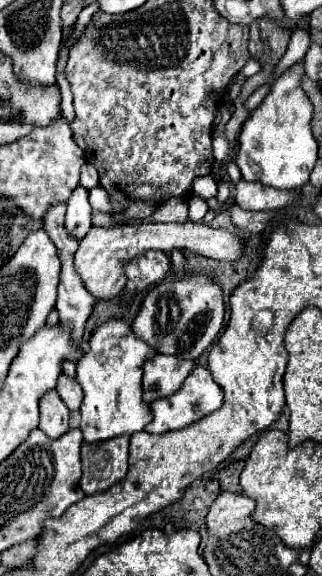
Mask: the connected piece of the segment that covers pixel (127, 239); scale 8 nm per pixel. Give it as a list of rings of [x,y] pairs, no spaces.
[[[186,222],[186,224],[140,224],[140,226],[122,226],[122,228],[90,228],[88,236],[80,242],[74,264],[80,272],[84,284],[88,286],[88,292],[94,298],[110,300],[118,296],[118,292],[126,286],[126,274],[124,274],[124,262],[130,262],[132,258],[148,252],[148,250],[192,250],[200,256],[214,258],[214,260],[226,260],[236,262],[246,252],[246,244],[236,232],[230,230],[216,230],[202,222]]]

